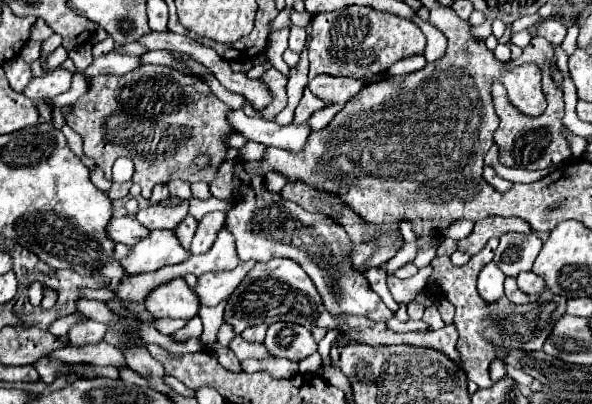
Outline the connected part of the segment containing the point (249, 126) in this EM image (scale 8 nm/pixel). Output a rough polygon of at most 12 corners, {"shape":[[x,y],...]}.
{"shape":[[240,110],[228,114],[238,134],[264,146],[300,152],[312,128],[280,126],[248,118]]}

